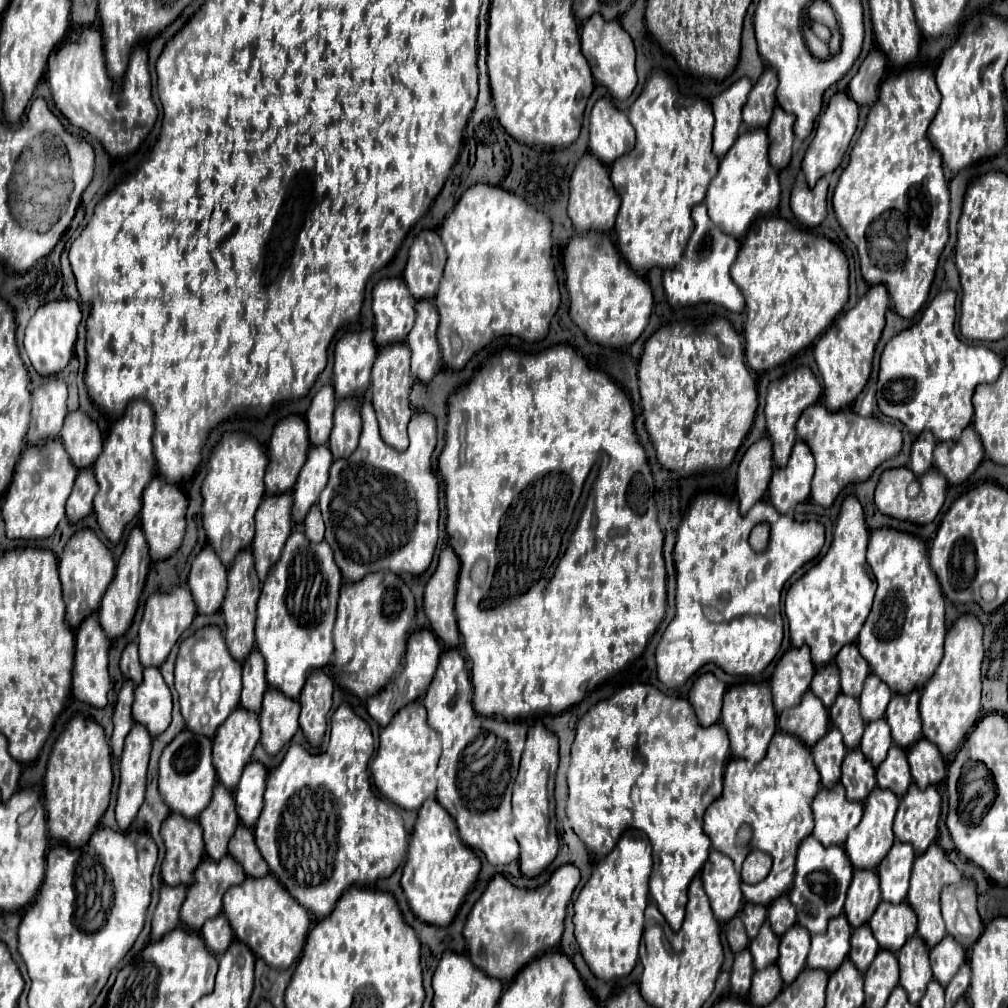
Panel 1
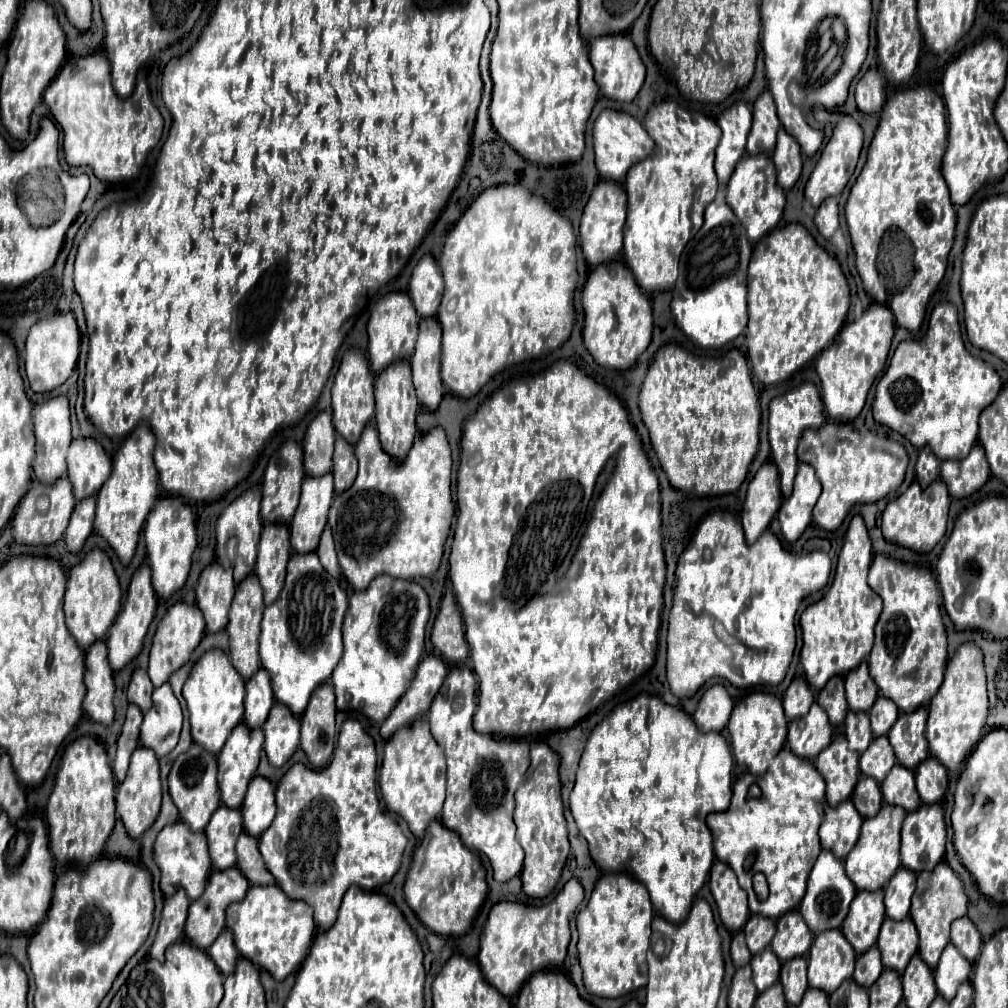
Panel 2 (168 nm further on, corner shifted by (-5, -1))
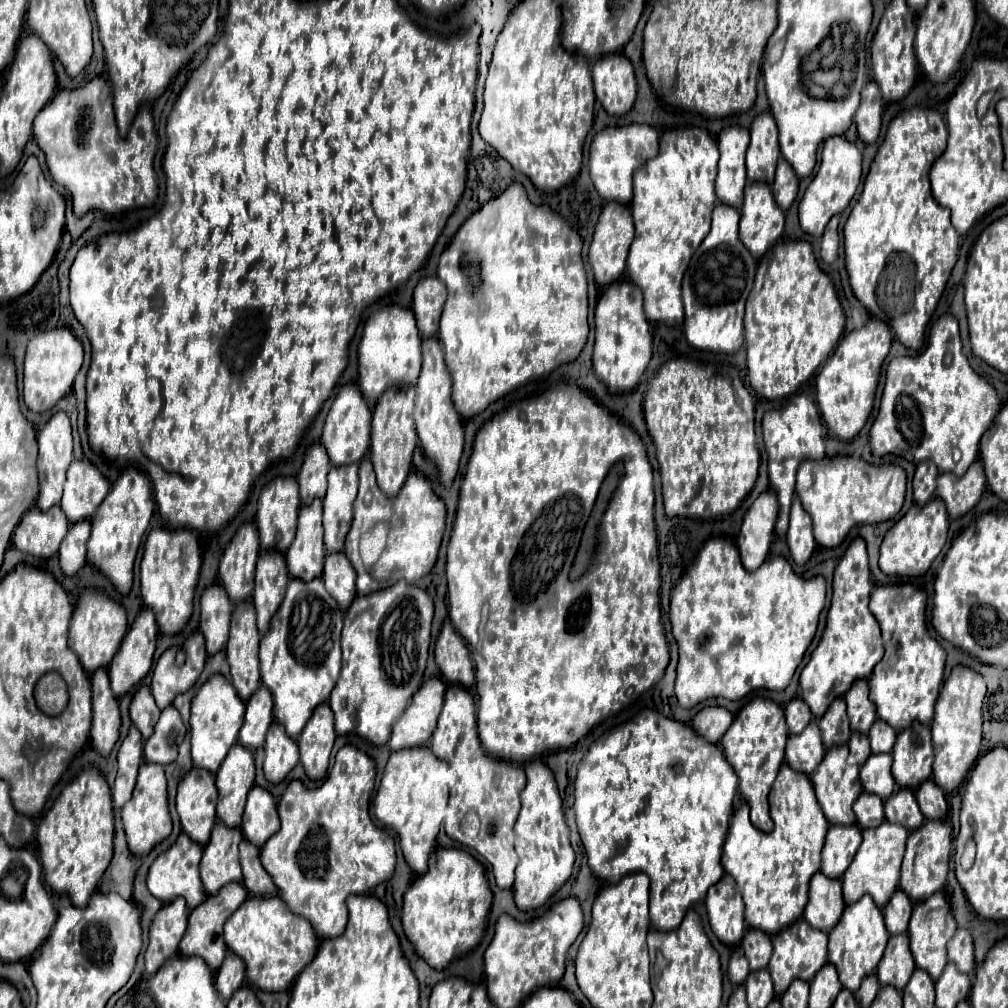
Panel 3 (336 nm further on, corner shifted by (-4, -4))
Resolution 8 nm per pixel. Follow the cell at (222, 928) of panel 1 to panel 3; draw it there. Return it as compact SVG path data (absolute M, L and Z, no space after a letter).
M236 953L226 955L222 967L216 971L214 985L224 1001L228 1001L228 997L232 997L232 993L244 985L244 963L240 957L236 957Z

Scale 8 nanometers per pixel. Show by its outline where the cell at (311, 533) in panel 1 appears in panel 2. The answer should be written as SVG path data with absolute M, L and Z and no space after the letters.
M325 528L321 538L319 538L319 546L317 546L317 554L319 554L319 560L323 564L323 568L333 574L333 576L341 576L341 568L337 564L337 556L335 556L335 546L333 546L333 536L331 536L331 530Z

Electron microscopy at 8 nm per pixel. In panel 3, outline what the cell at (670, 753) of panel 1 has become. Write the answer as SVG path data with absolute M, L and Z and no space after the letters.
M650 709L640 711L632 721L616 727L608 735L602 735L598 741L594 741L592 747L588 749L588 753L584 755L580 767L578 767L576 789L574 789L574 799L576 799L574 801L574 813L576 813L578 831L580 831L582 845L586 849L588 865L590 865L592 873L610 885L614 885L616 881L620 881L622 877L632 875L632 873L646 873L650 879L650 921L652 921L652 927L656 931L676 929L680 925L680 921L684 919L684 913L688 911L688 907L700 899L704 899L708 893L708 887L712 887L724 875L720 857L722 857L722 845L724 845L724 839L728 833L730 817L734 811L736 795L738 795L738 777L736 777L734 769L728 765L728 761L726 761L726 757L718 745L704 741L698 733L694 733L684 723L668 719L668 717L664 717L656 711L650 711Z

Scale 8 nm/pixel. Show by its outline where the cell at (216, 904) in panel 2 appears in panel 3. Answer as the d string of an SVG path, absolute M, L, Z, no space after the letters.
M228 883L220 889L218 895L214 897L208 897L202 905L198 905L192 913L190 913L190 919L188 919L188 931L186 931L186 937L180 941L180 953L184 957L202 957L208 967L212 971L218 971L222 961L224 961L224 953L226 953L226 943L224 943L224 937L222 937L222 927L226 923L226 919L240 907L240 903L248 897L244 885L240 883Z

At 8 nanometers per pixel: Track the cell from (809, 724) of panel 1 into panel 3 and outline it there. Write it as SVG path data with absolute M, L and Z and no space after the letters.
M812 721L808 725L808 729L804 729L804 733L790 735L788 745L786 745L788 767L792 767L794 771L804 773L808 777L820 765L820 761L824 759L824 753L826 753L826 749L822 745L820 729L818 729L816 721Z

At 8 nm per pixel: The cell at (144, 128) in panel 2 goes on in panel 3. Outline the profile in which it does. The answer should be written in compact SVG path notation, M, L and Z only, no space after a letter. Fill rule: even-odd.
M94 79L80 89L60 91L34 119L32 137L46 155L52 179L70 191L72 211L80 219L90 211L116 215L136 207L154 205L158 197L158 175L154 171L156 133L148 109L140 113L140 125L130 131L130 139L118 135L112 111L112 85L106 79ZM82 111L90 111L90 131L78 141L74 125Z

